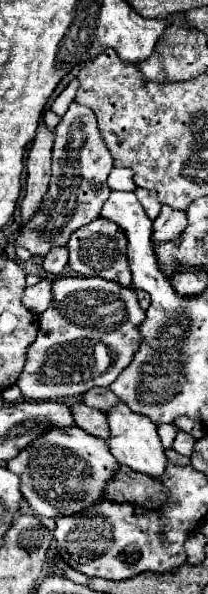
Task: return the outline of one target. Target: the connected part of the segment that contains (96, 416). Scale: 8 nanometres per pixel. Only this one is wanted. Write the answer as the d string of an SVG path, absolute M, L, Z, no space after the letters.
M72 401L70 411L72 411L72 417L74 417L74 423L80 429L84 429L86 433L96 435L100 439L108 437L108 433L106 433L106 415L102 411L92 409L82 401Z

